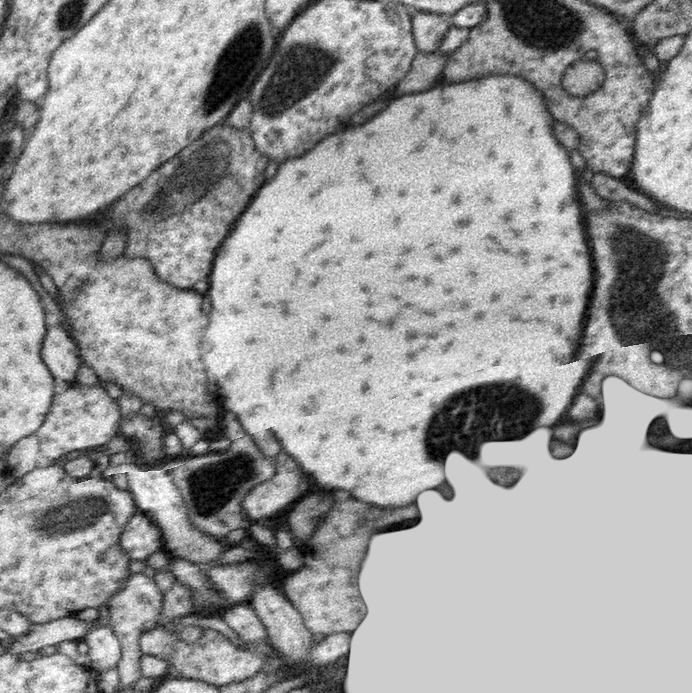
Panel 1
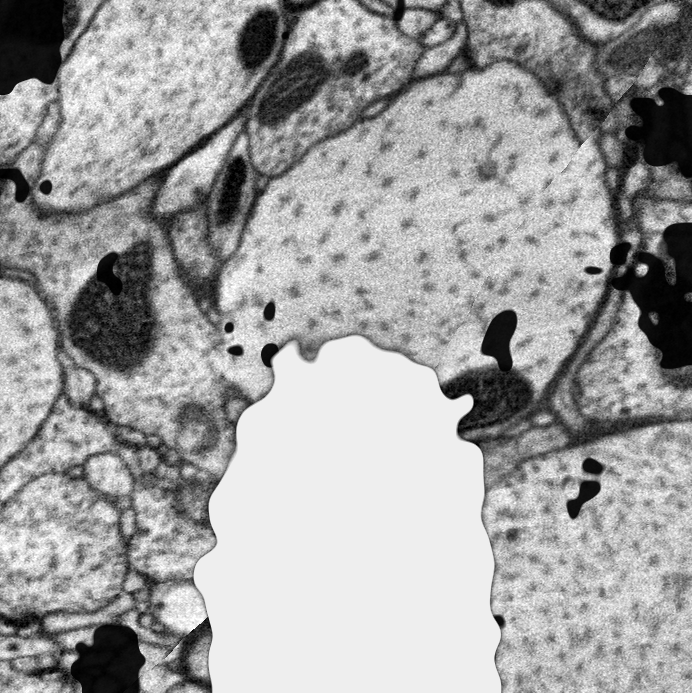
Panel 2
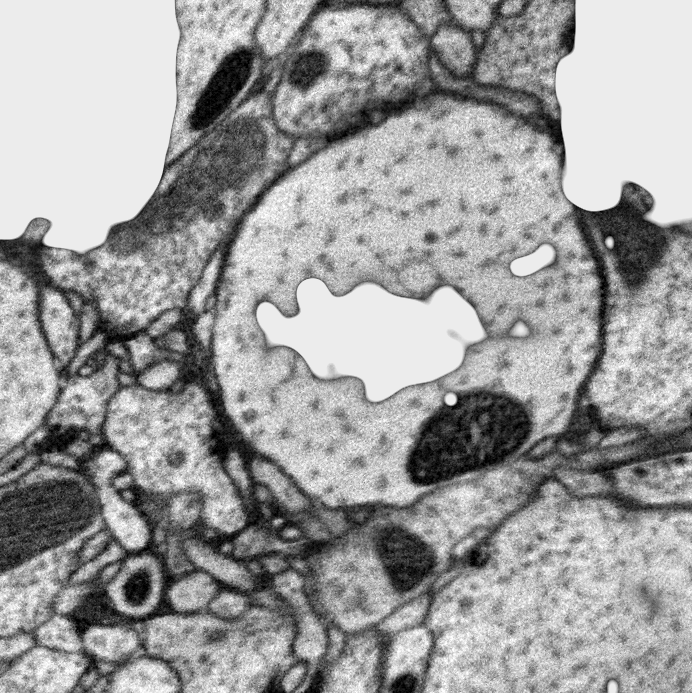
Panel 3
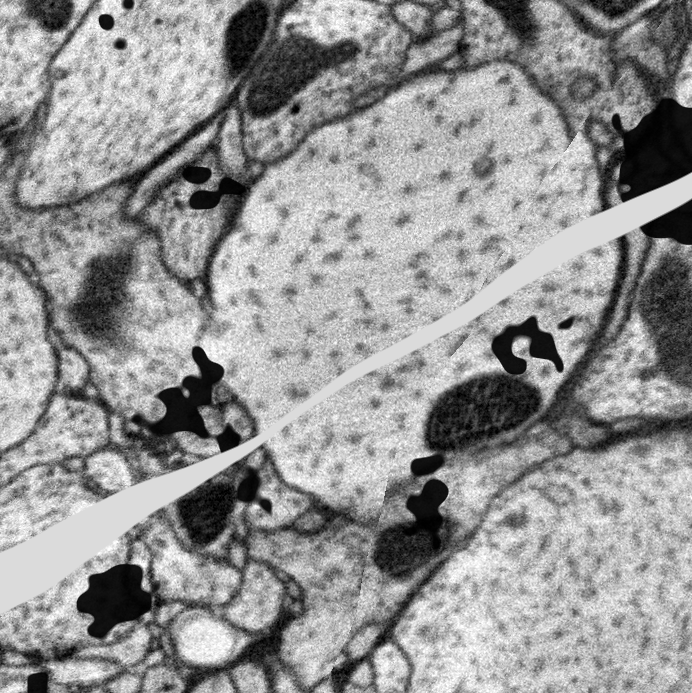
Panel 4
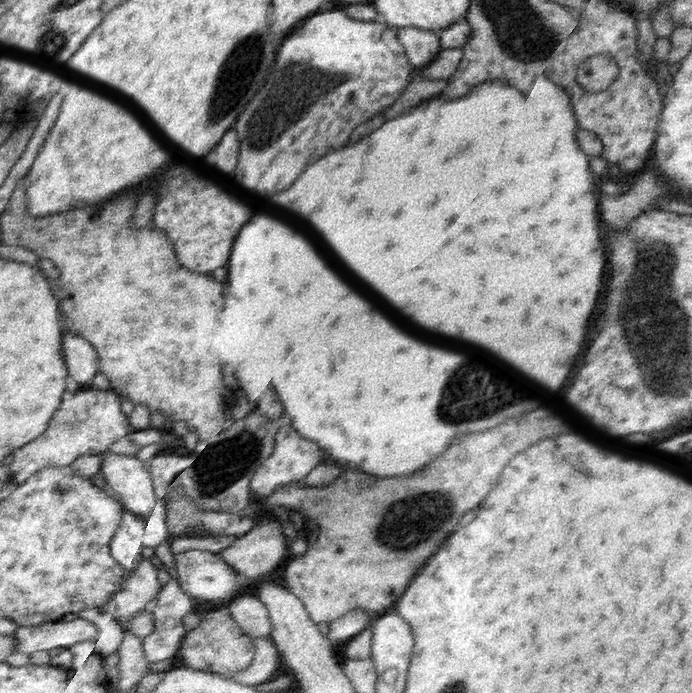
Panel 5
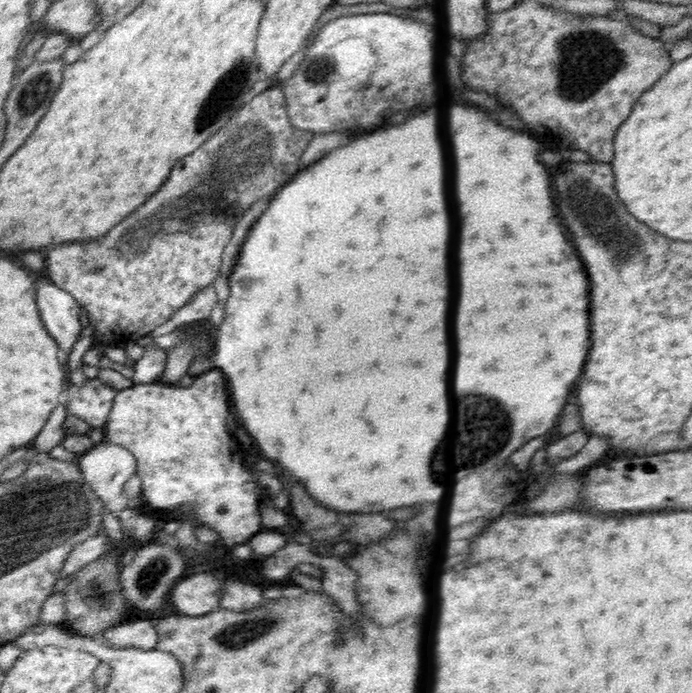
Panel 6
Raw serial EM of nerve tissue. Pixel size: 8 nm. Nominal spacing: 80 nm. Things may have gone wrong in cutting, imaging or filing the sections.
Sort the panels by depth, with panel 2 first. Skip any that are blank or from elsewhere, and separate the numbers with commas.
2, 4, 5, 1, 3, 6

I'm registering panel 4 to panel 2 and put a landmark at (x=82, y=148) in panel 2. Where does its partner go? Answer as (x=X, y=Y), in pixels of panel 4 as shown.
(x=74, y=136)

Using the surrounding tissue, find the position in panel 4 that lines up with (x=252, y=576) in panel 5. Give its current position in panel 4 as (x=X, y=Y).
(x=247, y=636)

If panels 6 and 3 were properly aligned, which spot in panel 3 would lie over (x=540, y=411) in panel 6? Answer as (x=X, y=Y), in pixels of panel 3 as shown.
(x=555, y=411)

